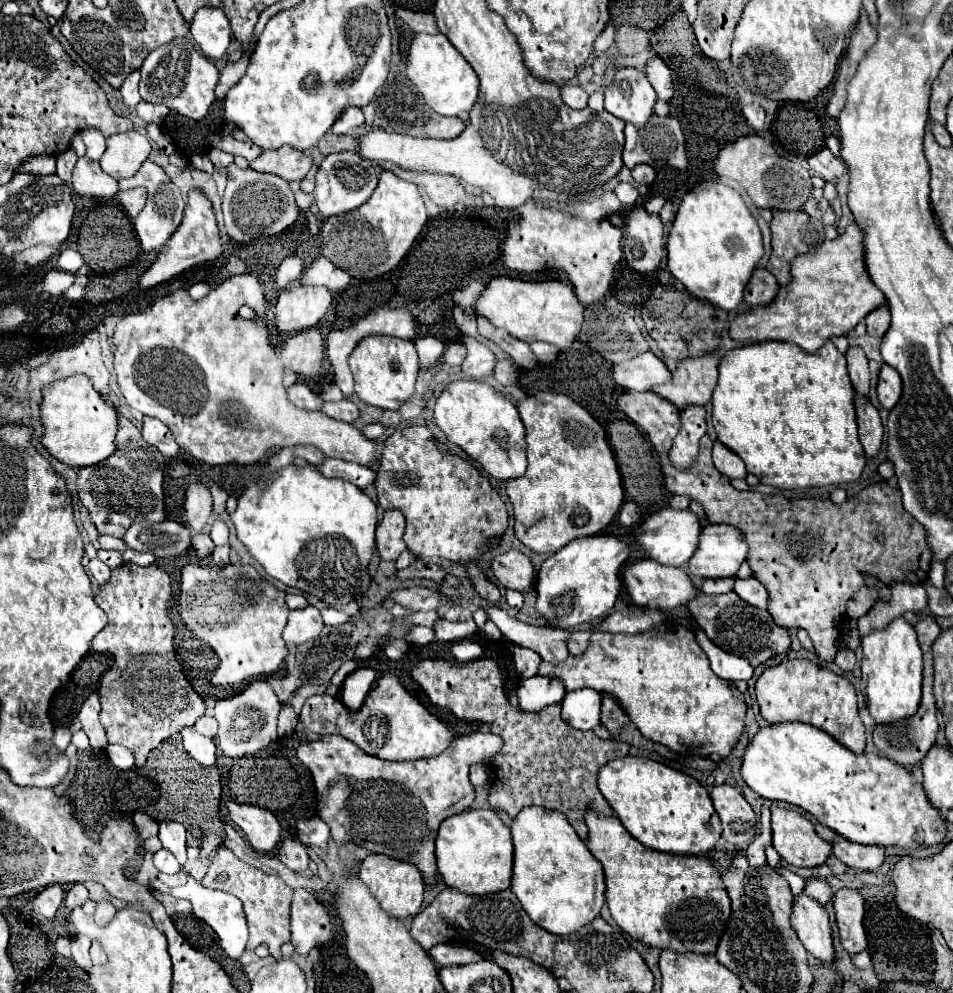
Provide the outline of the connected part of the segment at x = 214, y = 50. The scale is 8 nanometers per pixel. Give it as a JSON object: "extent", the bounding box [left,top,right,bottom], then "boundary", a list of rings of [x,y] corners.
{"extent":[191,7,233,59],"boundary":[[[201,7],[191,23],[191,35],[209,59],[227,57],[227,47],[233,39],[229,19],[219,7]]]}

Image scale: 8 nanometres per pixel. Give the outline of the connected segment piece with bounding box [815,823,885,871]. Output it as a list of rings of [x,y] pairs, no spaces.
[[[815,823],[815,833],[825,839],[827,843],[833,845],[833,855],[853,867],[853,869],[865,869],[865,871],[873,871],[879,869],[881,863],[885,861],[885,853],[883,847],[869,847],[869,845],[859,845],[859,843],[847,843],[847,839],[835,835],[835,831]]]

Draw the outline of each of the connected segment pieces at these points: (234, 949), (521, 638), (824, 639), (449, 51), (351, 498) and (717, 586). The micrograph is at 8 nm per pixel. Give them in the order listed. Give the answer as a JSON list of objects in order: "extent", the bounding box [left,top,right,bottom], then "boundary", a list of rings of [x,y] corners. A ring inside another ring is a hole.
[{"extent":[150,879,247,959],"boundary":[[[154,879],[150,884],[151,890],[160,891],[174,897],[185,897],[193,903],[193,911],[199,919],[203,919],[219,937],[219,945],[221,949],[231,957],[231,959],[239,959],[245,951],[247,945],[247,921],[245,921],[245,913],[243,913],[243,905],[241,901],[225,891],[215,891],[215,889],[205,889],[201,883],[197,883],[195,879],[189,879],[187,885],[183,887],[170,888],[167,887],[159,879]]]},{"extent":[487,607,569,663],"boundary":[[[489,607],[487,613],[489,613],[491,621],[497,623],[503,637],[513,641],[515,645],[533,649],[535,653],[541,655],[543,661],[561,663],[563,657],[569,655],[567,645],[565,645],[565,637],[569,637],[569,631],[549,629],[549,627],[535,627],[535,625],[521,623],[521,621],[509,617],[499,607]]]},{"extent":[617,391,931,659],"boundary":[[[651,391],[623,393],[617,405],[655,445],[665,475],[665,487],[675,495],[689,495],[693,501],[699,501],[705,507],[709,523],[729,523],[743,531],[749,543],[747,563],[769,591],[767,611],[777,625],[805,629],[819,659],[835,659],[839,637],[837,623],[845,619],[845,603],[865,585],[863,573],[883,583],[923,583],[923,579],[927,579],[925,573],[931,565],[931,551],[925,543],[925,529],[905,513],[901,491],[891,489],[887,481],[865,487],[841,505],[833,505],[827,499],[785,499],[783,495],[737,491],[731,487],[729,479],[715,469],[709,435],[701,437],[699,455],[689,469],[673,467],[669,461],[673,445],[671,435],[677,435],[680,428],[680,411],[675,405]],[[905,529],[909,543],[905,537],[901,543],[901,531]],[[879,533],[885,535],[883,543],[875,539]]]},{"extent":[407,33,479,117],"boundary":[[[417,33],[411,41],[407,55],[407,79],[423,95],[425,103],[443,117],[455,117],[461,111],[471,111],[479,95],[479,79],[473,67],[463,59],[463,55],[451,45],[451,41],[441,33]]]},{"extent":[230,465,377,607],"boundary":[[[289,465],[269,479],[251,483],[239,497],[239,505],[231,513],[230,519],[249,553],[265,567],[269,575],[287,587],[315,595],[331,607],[347,605],[357,595],[365,595],[371,587],[371,575],[367,567],[375,551],[377,505],[359,487],[343,479],[323,477],[313,465]]]},{"extent":[701,579,735,595],"boundary":[[[705,579],[701,591],[707,595],[721,595],[733,589],[733,581],[735,579]]]}]

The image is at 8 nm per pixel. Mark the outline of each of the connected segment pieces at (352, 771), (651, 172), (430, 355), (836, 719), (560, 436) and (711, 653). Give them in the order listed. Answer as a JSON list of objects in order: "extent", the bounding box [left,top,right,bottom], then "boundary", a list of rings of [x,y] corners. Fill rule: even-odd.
[{"extent":[297,733,503,887],"boundary":[[[472,733],[455,739],[441,755],[433,759],[419,761],[403,761],[391,763],[363,753],[357,745],[341,735],[323,735],[317,741],[301,743],[297,749],[299,761],[311,771],[315,787],[329,787],[325,795],[319,797],[319,817],[331,827],[331,835],[337,843],[353,841],[359,847],[365,847],[373,853],[385,853],[389,857],[407,857],[413,863],[425,885],[435,887],[439,883],[439,873],[435,865],[435,837],[439,825],[473,803],[473,785],[469,781],[469,765],[471,763],[489,763],[491,757],[501,749],[503,741],[491,733]]]},{"extent":[631,165,655,185],"boundary":[[[635,165],[631,173],[633,173],[633,179],[641,185],[651,185],[655,181],[655,169],[651,165]]]},{"extent":[417,337,445,369],"boundary":[[[423,337],[417,343],[417,353],[419,353],[419,363],[421,369],[429,369],[431,365],[437,363],[437,359],[441,359],[445,347],[437,337]]]},{"extent":[755,659,865,753],"boundary":[[[793,659],[767,669],[759,677],[755,691],[757,691],[757,703],[761,707],[761,715],[767,723],[771,725],[787,723],[787,721],[809,723],[829,733],[835,741],[839,741],[843,747],[851,749],[853,753],[863,753],[865,725],[857,713],[855,689],[845,677],[813,661]]]},{"extent":[507,391,623,553],"boundary":[[[537,391],[519,403],[519,415],[527,429],[527,473],[507,481],[507,495],[513,505],[515,537],[535,553],[555,553],[569,541],[599,533],[623,505],[623,485],[615,455],[607,443],[603,425],[577,401],[555,391]]]},{"extent":[697,631,753,681],"boundary":[[[703,631],[697,633],[697,641],[703,647],[703,651],[707,653],[707,657],[711,661],[711,669],[715,671],[717,677],[721,677],[725,681],[749,681],[751,679],[753,667],[747,663],[747,659],[725,653],[717,645],[713,645]]]}]

